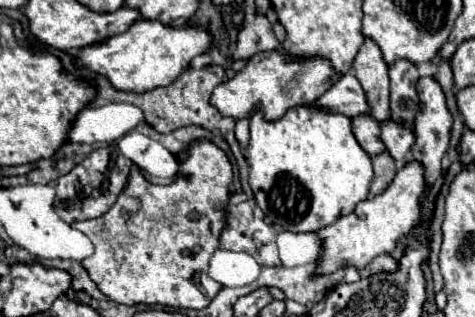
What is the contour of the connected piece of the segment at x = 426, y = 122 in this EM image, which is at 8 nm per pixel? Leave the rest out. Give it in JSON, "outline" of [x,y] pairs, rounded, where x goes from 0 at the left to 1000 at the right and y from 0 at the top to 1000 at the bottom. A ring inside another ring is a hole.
{"outline":[[[886,243],[878,262],[878,293],[886,312],[886,344],[874,369],[874,457],[865,470],[869,502],[886,508],[895,527],[895,565],[903,584],[916,577],[916,565],[928,552],[928,495],[937,489],[945,464],[945,413],[949,413],[949,356],[937,331],[937,300],[924,274],[924,262],[912,243]]]}

